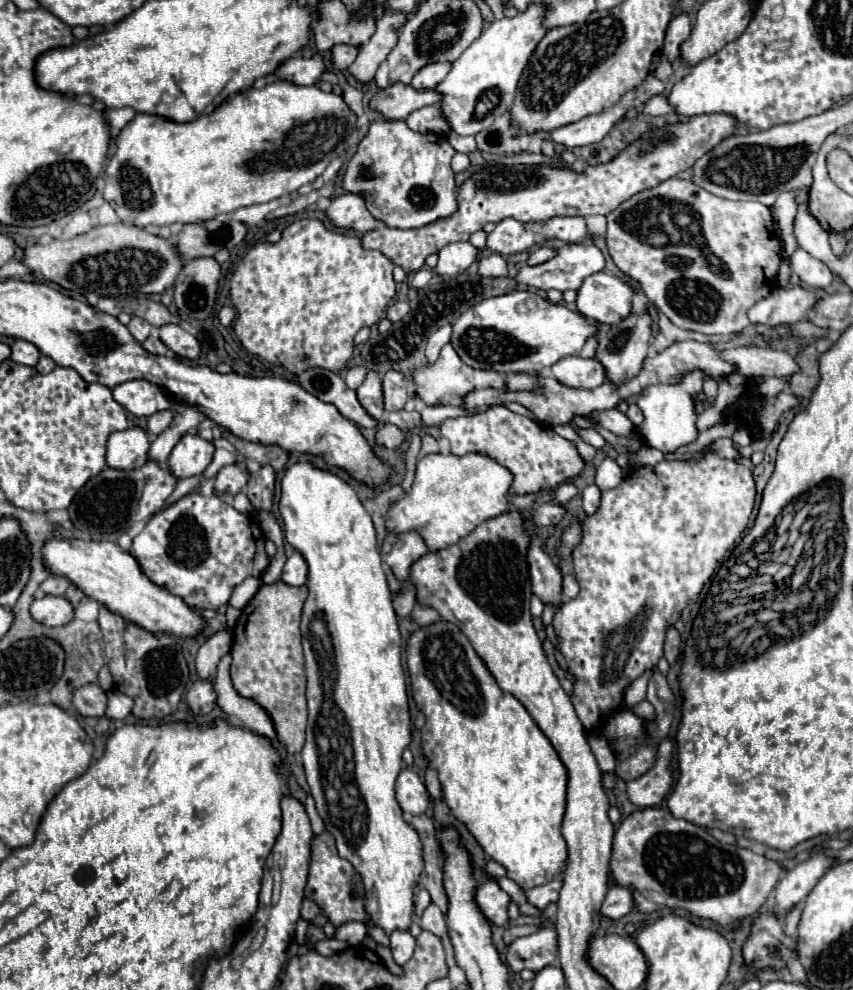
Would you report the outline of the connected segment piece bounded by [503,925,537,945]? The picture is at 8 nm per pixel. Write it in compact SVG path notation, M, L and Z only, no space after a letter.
M531 925L512 926L505 931L503 936L504 942L507 945L509 945L516 938L530 935L534 933L536 929L537 929L537 926L531 926Z

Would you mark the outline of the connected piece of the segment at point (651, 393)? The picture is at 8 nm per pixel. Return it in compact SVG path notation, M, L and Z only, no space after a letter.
M702 371L686 373L680 385L648 385L640 395L636 405L644 413L644 421L638 427L638 433L648 447L662 453L676 451L680 445L686 445L698 437L696 431L696 413L694 413L694 395L702 391Z

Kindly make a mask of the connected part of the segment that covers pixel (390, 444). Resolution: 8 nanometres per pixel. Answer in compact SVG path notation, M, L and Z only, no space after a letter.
M382 423L376 431L376 443L378 445L384 445L388 449L396 449L404 443L404 433L396 427L396 425L390 425L390 423Z

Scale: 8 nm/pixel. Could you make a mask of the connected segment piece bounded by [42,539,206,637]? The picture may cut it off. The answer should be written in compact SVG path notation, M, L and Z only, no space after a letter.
M48 539L42 545L42 565L48 573L64 577L68 581L72 581L72 585L76 585L86 597L98 601L100 605L104 605L106 609L110 609L112 613L124 617L124 621L130 621L154 635L162 635L168 633L172 637L196 637L198 633L202 633L206 629L206 619L190 605L184 603L184 599L168 593L166 589L154 585L140 569L138 561L124 551L118 543L110 543L110 541L82 541L82 539Z

